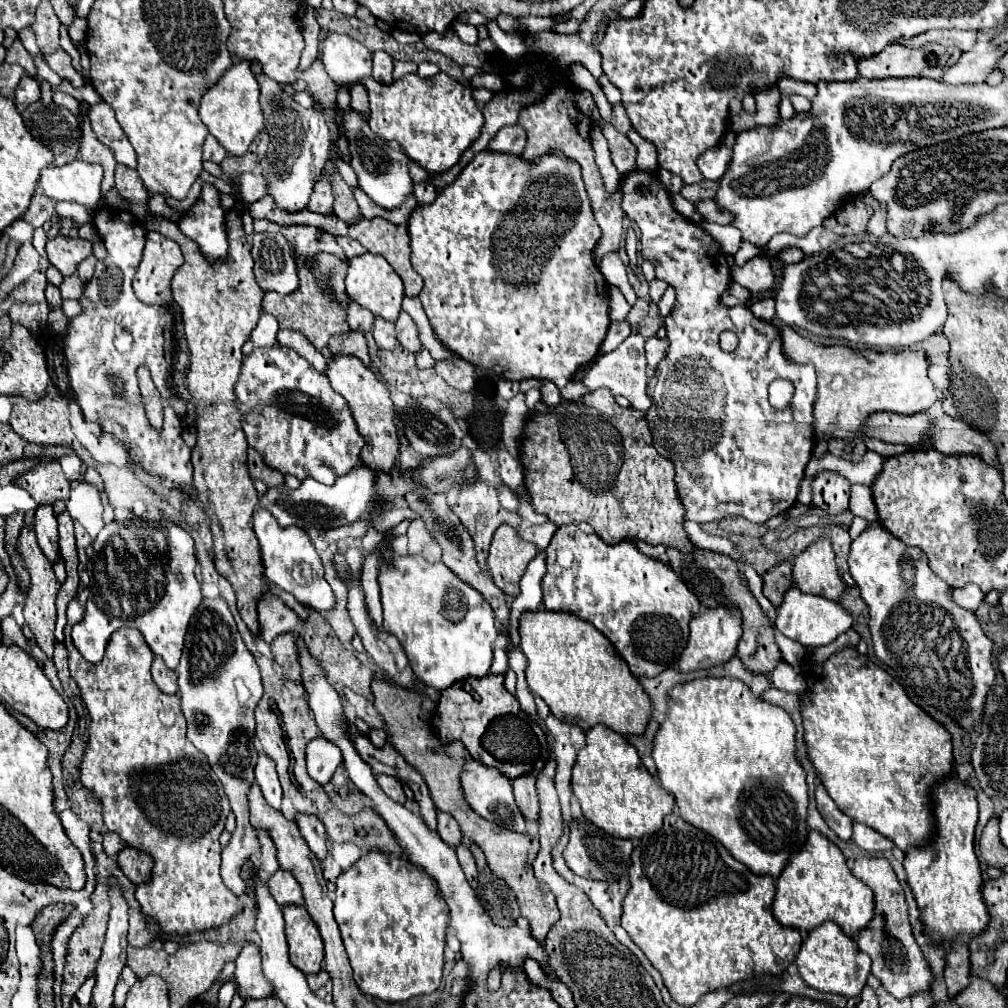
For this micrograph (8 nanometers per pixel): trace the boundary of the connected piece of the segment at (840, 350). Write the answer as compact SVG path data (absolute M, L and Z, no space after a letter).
M791 326L781 328L783 350L793 362L813 362L817 370L815 436L817 438L853 438L861 422L875 410L917 414L931 408L937 400L935 386L927 376L929 358L923 350L877 352L853 350L849 346L821 346L799 336Z

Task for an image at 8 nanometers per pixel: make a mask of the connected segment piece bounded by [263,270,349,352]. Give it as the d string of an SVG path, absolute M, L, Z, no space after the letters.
M299 270L299 290L289 296L279 296L277 292L267 292L263 298L263 310L273 314L279 320L281 330L289 328L295 332L301 332L319 352L327 350L327 342L333 334L341 334L349 330L349 324L345 322L345 298L341 294L337 296L337 302L329 302L327 298L321 298L321 290L317 290L315 282L317 270Z

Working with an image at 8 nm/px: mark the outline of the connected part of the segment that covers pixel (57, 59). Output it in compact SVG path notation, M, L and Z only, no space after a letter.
M60 48L51 55L44 55L44 58L50 68L61 78L69 78L69 80L71 80L71 84L73 84L75 88L83 86L79 72L71 66L71 56L69 56L63 49Z

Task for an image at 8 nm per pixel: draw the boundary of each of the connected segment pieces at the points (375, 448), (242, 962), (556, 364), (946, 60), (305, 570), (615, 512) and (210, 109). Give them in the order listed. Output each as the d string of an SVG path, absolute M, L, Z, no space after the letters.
M335 354L333 358L329 358L325 374L331 382L331 388L347 400L357 428L365 438L365 448L361 450L363 462L369 462L369 466L373 466L375 470L393 470L397 456L397 426L395 408L389 398L387 386L377 378L377 374L371 368L363 366L361 360L347 354Z
M247 942L243 950L239 952L235 964L237 964L235 978L239 984L239 992L247 994L247 998L273 996L273 986L265 980L263 970L261 970L259 946L255 946L253 942Z
M487 148L465 166L465 170L457 176L453 184L437 192L433 204L423 204L413 210L409 218L409 236L411 236L411 264L415 272L419 272L425 280L419 298L431 320L433 334L443 346L447 346L459 358L465 358L473 366L495 370L495 374L499 374L505 380L517 378L517 382L521 382L527 378L539 378L539 380L551 380L557 388L565 388L565 384L573 378L573 374L597 356L599 346L611 322L609 298L607 298L609 288L605 284L605 276L595 266L593 250L601 238L601 228L595 222L593 208L581 178L581 166L575 160L559 152L545 154L535 160L525 160L523 156L517 154L493 152Z
M929 42L921 48L907 48L907 46L899 46L899 44L889 44L881 54L859 62L859 76L869 78L869 80L873 80L873 78L909 78L909 76L925 76L925 78L941 80L943 72L949 66L953 66L959 56L961 56L961 50L947 48L947 46L941 46L935 42Z
M255 510L253 514L253 530L261 544L261 554L265 562L265 576L269 582L275 582L285 592L291 592L299 602L311 606L317 612L327 612L335 608L335 594L327 580L323 578L323 564L319 554L315 552L305 530L289 526L281 528L269 510Z
M599 388L585 394L579 402L561 400L557 406L545 406L539 402L525 424L519 458L525 468L525 488L535 512L545 514L551 522L557 522L557 526L587 522L593 526L597 536L609 544L617 544L621 540L643 540L647 544L693 550L693 544L683 530L683 506L673 482L673 462L653 448L645 414L635 408L621 408L611 390Z
M243 60L233 64L221 80L205 92L199 106L199 116L203 124L209 128L209 134L217 138L217 142L233 156L243 156L255 136L263 130L263 114L259 106L259 84L249 68L249 62Z

